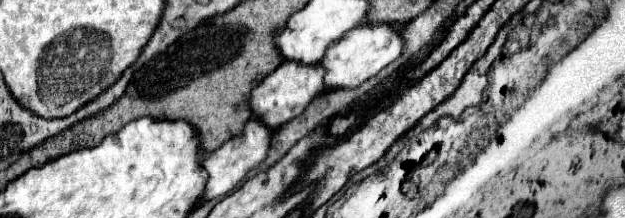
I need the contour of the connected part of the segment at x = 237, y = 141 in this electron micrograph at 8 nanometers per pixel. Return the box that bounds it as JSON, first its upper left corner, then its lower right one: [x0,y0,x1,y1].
[201,118,271,200]

